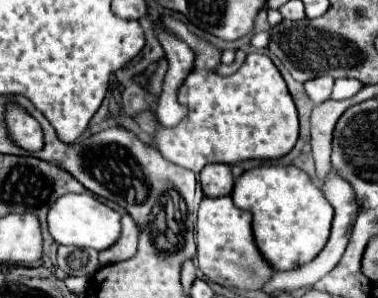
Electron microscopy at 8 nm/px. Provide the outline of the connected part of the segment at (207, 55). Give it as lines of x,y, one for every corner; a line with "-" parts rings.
168,16
161,19
165,28
187,41
195,53
195,67
179,89
179,103
189,109
189,115
173,129
159,125
155,133
155,147
163,157
199,173
209,163
233,165
245,159
287,155
299,135
297,109
272,60
265,55
250,54
234,74
215,75
213,69
221,61
221,51
189,33
179,20

